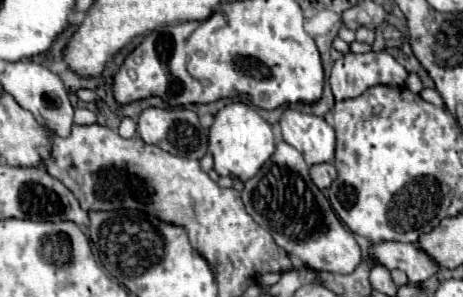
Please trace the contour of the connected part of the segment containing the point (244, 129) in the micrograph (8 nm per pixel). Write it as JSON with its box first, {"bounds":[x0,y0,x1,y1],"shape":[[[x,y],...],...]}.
{"bounds":[208,102,276,182],"shape":[[[230,102],[214,118],[214,124],[208,134],[208,150],[214,156],[214,170],[220,176],[236,176],[246,182],[274,154],[276,142],[272,126],[254,108],[244,102]]]}

